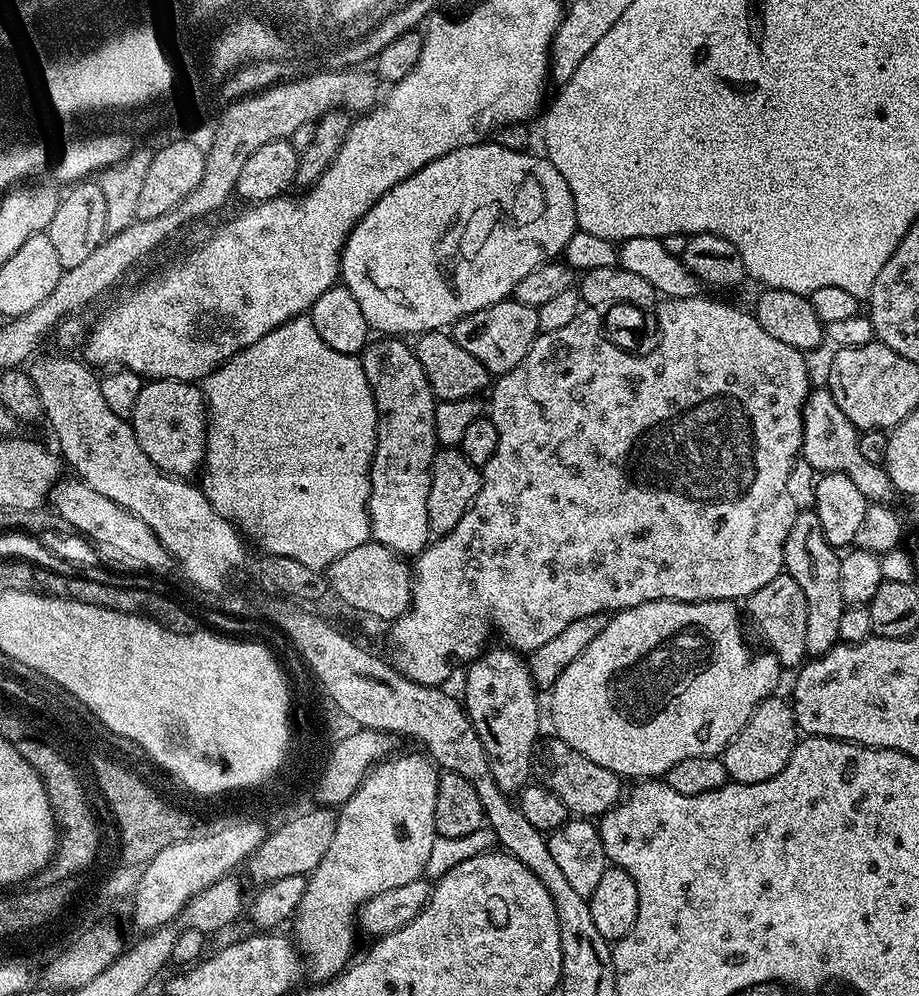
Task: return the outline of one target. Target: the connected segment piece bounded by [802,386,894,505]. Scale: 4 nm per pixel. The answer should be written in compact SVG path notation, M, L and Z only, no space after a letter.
M813 387L808 394L808 401L804 403L804 446L802 458L807 464L815 468L817 473L837 472L846 474L858 490L872 504L887 505L894 489L888 480L888 471L879 464L870 462L859 449L858 429L838 410L838 404L829 394L827 387Z

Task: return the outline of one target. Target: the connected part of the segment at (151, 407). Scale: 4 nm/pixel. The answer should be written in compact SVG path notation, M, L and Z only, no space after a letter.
M149 380L144 385L142 394L138 394L138 402L134 402L134 410L130 423L142 450L146 450L146 458L154 462L161 472L177 478L191 477L191 472L204 463L204 447L208 441L208 417L204 393L199 387L187 380Z

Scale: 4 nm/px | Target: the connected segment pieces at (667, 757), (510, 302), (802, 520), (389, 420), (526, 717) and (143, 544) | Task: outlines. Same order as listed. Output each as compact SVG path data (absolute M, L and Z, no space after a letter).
M655 600L654 602L642 602L633 608L620 609L619 612L609 619L606 630L602 630L602 634L598 634L598 638L594 638L594 642L590 642L590 646L586 646L586 650L582 650L582 654L578 654L578 658L574 658L574 662L570 662L570 666L566 666L566 670L562 670L562 674L556 680L556 683L552 685L550 695L552 695L552 724L556 727L555 735L559 739L565 740L574 750L578 750L578 754L586 754L586 758L590 758L590 762L594 762L622 778L628 778L628 776L636 776L635 778L664 778L667 777L670 766L682 762L682 758L720 756L724 749L728 747L728 743L742 730L742 726L746 726L746 722L752 717L756 707L777 691L776 683L780 680L780 672L782 673L780 659L777 656L773 656L771 651L751 652L748 649L748 644L744 641L744 632L740 629L740 612L736 608L739 607L730 600L695 600L689 604L686 602L674 602L673 600Z
M509 298L498 302L489 308L478 310L474 314L468 314L458 323L451 325L450 335L462 350L467 350L486 366L486 370L493 377L505 376L530 350L530 346L536 340L540 332L540 314L537 309L530 306L522 306L515 298Z
M814 510L797 511L794 526L790 526L790 534L786 534L784 547L784 572L802 586L806 594L806 650L808 656L826 654L840 640L838 622L842 622L842 614L846 607L842 598L840 585L840 556L837 549L826 542L826 534L822 530L822 522L818 522L818 514Z
M400 338L373 339L365 347L359 361L364 367L366 382L370 382L370 390L376 403L376 449L368 471L368 521L372 527L371 539L398 556L415 558L430 543L426 502L432 481L432 460L438 451L434 430L434 410L438 401L430 390L430 382L426 378L426 370L422 370L422 362L418 362L415 351L404 344L407 343Z
M489 647L467 665L462 703L482 742L494 782L502 791L516 794L529 783L528 775L534 772L534 753L541 739L540 700L527 659L515 648L499 647Z
M61 479L52 487L50 508L57 512L73 533L83 536L96 548L104 560L108 559L112 564L121 564L124 568L149 568L152 572L168 572L174 568L171 554L158 542L158 534L142 522L130 510L118 506L118 502L110 502L98 490L90 490L79 479Z

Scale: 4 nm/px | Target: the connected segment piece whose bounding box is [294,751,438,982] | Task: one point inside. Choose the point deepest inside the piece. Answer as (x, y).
(383, 834)

